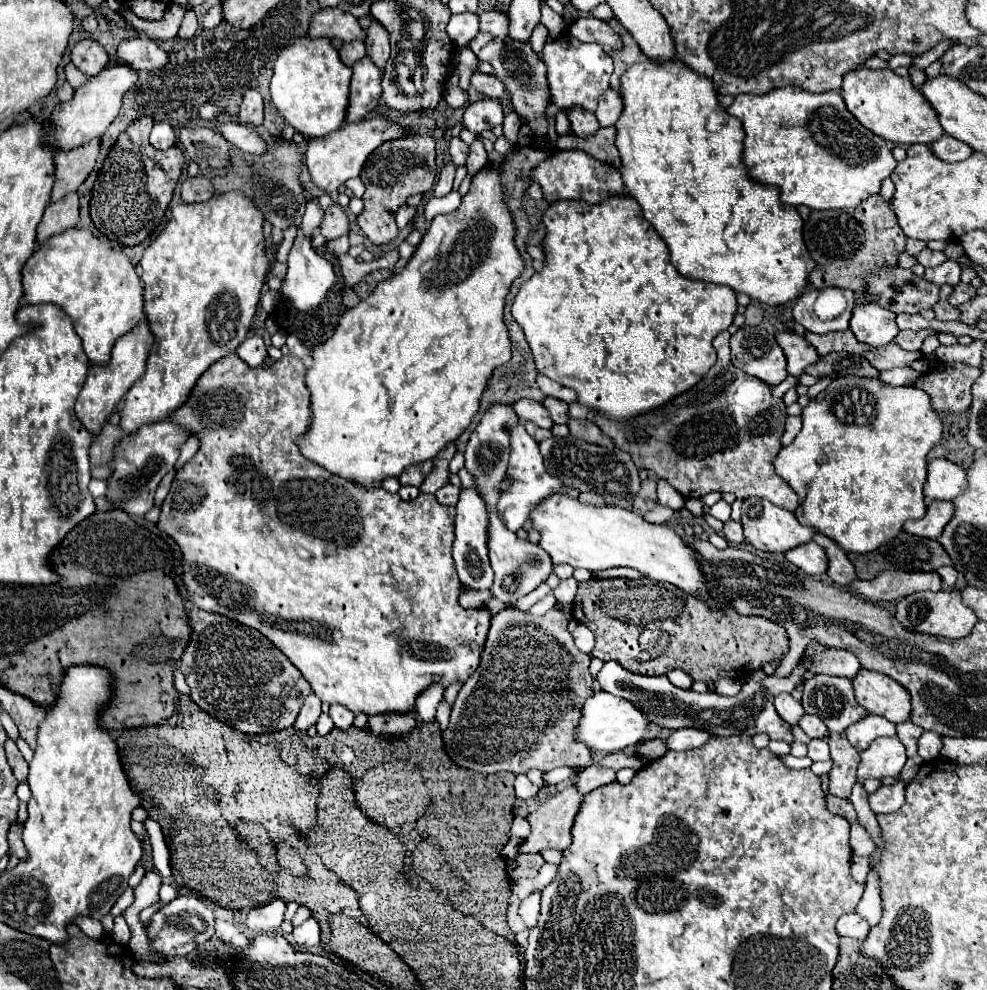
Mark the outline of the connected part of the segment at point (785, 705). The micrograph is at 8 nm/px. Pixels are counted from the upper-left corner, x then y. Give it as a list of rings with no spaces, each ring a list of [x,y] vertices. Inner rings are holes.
[[[779,694],[779,696],[775,698],[775,708],[777,708],[777,714],[779,714],[785,722],[789,722],[791,726],[797,724],[799,718],[805,714],[803,706],[801,706],[799,702],[795,702],[795,700],[791,698],[791,694]]]

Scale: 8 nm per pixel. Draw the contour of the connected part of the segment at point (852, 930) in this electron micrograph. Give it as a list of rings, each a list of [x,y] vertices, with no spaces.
[[[845,914],[837,920],[835,924],[835,930],[839,936],[849,936],[849,938],[855,938],[855,940],[863,940],[869,932],[869,924],[859,916],[859,914]]]

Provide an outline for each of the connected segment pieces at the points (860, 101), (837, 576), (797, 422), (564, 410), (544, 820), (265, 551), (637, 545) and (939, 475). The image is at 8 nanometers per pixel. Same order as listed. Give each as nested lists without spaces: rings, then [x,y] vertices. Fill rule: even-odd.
[[[855,68],[843,76],[841,96],[845,100],[847,110],[871,132],[893,142],[893,144],[931,144],[941,138],[941,124],[937,120],[937,112],[933,112],[931,104],[925,100],[919,88],[911,84],[909,78],[897,76],[893,70],[869,70]]]
[[[819,532],[813,536],[813,540],[815,540],[817,544],[821,544],[821,548],[823,548],[825,554],[827,554],[827,560],[829,560],[827,576],[829,576],[835,584],[841,584],[841,586],[851,584],[851,582],[857,578],[857,574],[855,574],[853,564],[851,564],[849,558],[847,558],[847,554],[843,552],[843,548],[837,546],[837,544],[835,544],[833,540],[829,540],[827,536],[819,534]]]
[[[789,416],[787,422],[785,422],[785,432],[783,432],[783,436],[781,436],[781,444],[783,444],[783,446],[789,446],[789,442],[797,436],[799,430],[801,430],[801,418]]]
[[[547,398],[547,400],[543,402],[543,406],[551,412],[555,424],[567,424],[567,422],[571,420],[571,416],[569,416],[569,406],[567,406],[565,402],[561,402],[561,400],[557,400],[557,398]]]
[[[569,786],[545,800],[533,814],[527,816],[531,824],[531,834],[519,844],[521,854],[539,852],[545,848],[565,850],[571,840],[571,826],[577,808],[581,806],[583,794],[575,786]]]
[[[231,352],[231,354],[227,354],[223,360],[215,362],[211,368],[207,368],[207,370],[203,372],[203,376],[201,376],[201,378],[197,380],[197,384],[193,386],[193,392],[189,394],[187,402],[183,402],[183,404],[169,416],[169,420],[171,420],[173,424],[177,424],[177,426],[189,430],[191,436],[199,438],[199,442],[201,442],[197,454],[195,454],[183,468],[179,468],[179,470],[175,472],[175,478],[173,478],[173,482],[171,482],[171,490],[169,490],[165,502],[163,502],[161,516],[159,516],[159,522],[157,522],[159,530],[163,530],[165,534],[169,534],[169,536],[177,542],[177,546],[179,546],[179,550],[181,550],[181,566],[183,566],[181,582],[183,582],[183,586],[185,586],[185,592],[187,592],[185,598],[187,598],[187,600],[191,600],[197,608],[201,608],[201,610],[205,610],[205,612],[225,614],[227,618],[239,620],[241,624],[259,630],[263,636],[267,636],[267,638],[289,658],[289,662],[293,662],[293,664],[299,668],[299,672],[303,674],[303,678],[311,684],[313,692],[315,692],[323,702],[327,702],[327,704],[343,704],[345,708],[351,708],[351,712],[355,712],[355,714],[365,712],[365,714],[373,716],[375,712],[411,712],[411,710],[415,710],[415,698],[417,698],[417,694],[423,692],[429,684],[441,682],[441,684],[449,686],[449,684],[453,684],[455,680],[465,682],[465,680],[477,670],[477,664],[479,664],[479,660],[481,660],[481,648],[485,646],[485,636],[487,636],[487,630],[489,630],[491,614],[489,614],[487,608],[481,608],[481,610],[465,610],[465,608],[461,608],[459,602],[457,602],[459,594],[463,592],[463,584],[461,584],[459,578],[457,578],[455,564],[453,564],[453,558],[451,558],[451,544],[453,544],[453,540],[455,540],[455,534],[453,534],[453,516],[455,516],[455,508],[441,506],[441,504],[437,502],[435,494],[419,494],[419,498],[415,498],[415,500],[401,500],[399,494],[389,494],[389,492],[383,490],[383,488],[361,488],[361,486],[353,486],[353,482],[343,480],[343,478],[337,478],[337,476],[331,476],[331,472],[327,472],[325,468],[321,468],[321,466],[317,466],[317,464],[305,460],[305,458],[301,456],[297,444],[295,444],[295,440],[297,440],[299,436],[303,436],[303,434],[307,432],[307,428],[309,428],[309,390],[305,388],[305,366],[303,366],[301,360],[297,360],[295,356],[283,356],[281,360],[265,358],[265,362],[263,362],[261,366],[251,368],[251,366],[245,364],[235,352]]]
[[[567,492],[551,494],[541,500],[541,504],[529,512],[529,518],[533,528],[541,534],[539,546],[549,552],[553,566],[569,564],[589,572],[629,566],[651,580],[669,582],[687,594],[709,600],[715,580],[705,572],[699,572],[697,554],[693,554],[691,546],[663,524],[649,524],[639,514],[619,506],[597,508],[591,504],[581,504]]]
[[[937,458],[929,462],[925,498],[927,500],[955,500],[967,488],[965,470],[957,464]]]

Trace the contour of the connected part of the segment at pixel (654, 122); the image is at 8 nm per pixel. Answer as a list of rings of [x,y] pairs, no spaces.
[[[647,60],[641,64],[633,64],[629,70],[625,70],[621,74],[621,100],[623,100],[623,114],[619,116],[615,130],[617,130],[617,138],[615,138],[615,146],[619,150],[621,156],[621,176],[625,182],[627,192],[641,204],[645,218],[655,226],[655,230],[663,236],[665,244],[669,246],[671,252],[671,264],[687,278],[691,280],[701,280],[701,282],[711,282],[711,284],[723,284],[733,288],[735,292],[743,292],[763,304],[769,306],[777,306],[777,304],[785,304],[793,298],[797,298],[803,288],[807,286],[807,276],[813,270],[813,262],[811,256],[803,244],[803,236],[801,236],[801,228],[803,228],[803,220],[799,216],[799,212],[793,206],[781,204],[779,200],[779,188],[777,186],[769,186],[769,184],[761,184],[755,182],[745,164],[743,164],[743,138],[745,138],[745,130],[741,120],[737,120],[735,116],[727,114],[727,110],[719,104],[719,94],[715,92],[711,80],[705,80],[705,76],[693,72],[689,66],[681,64],[681,60]]]

